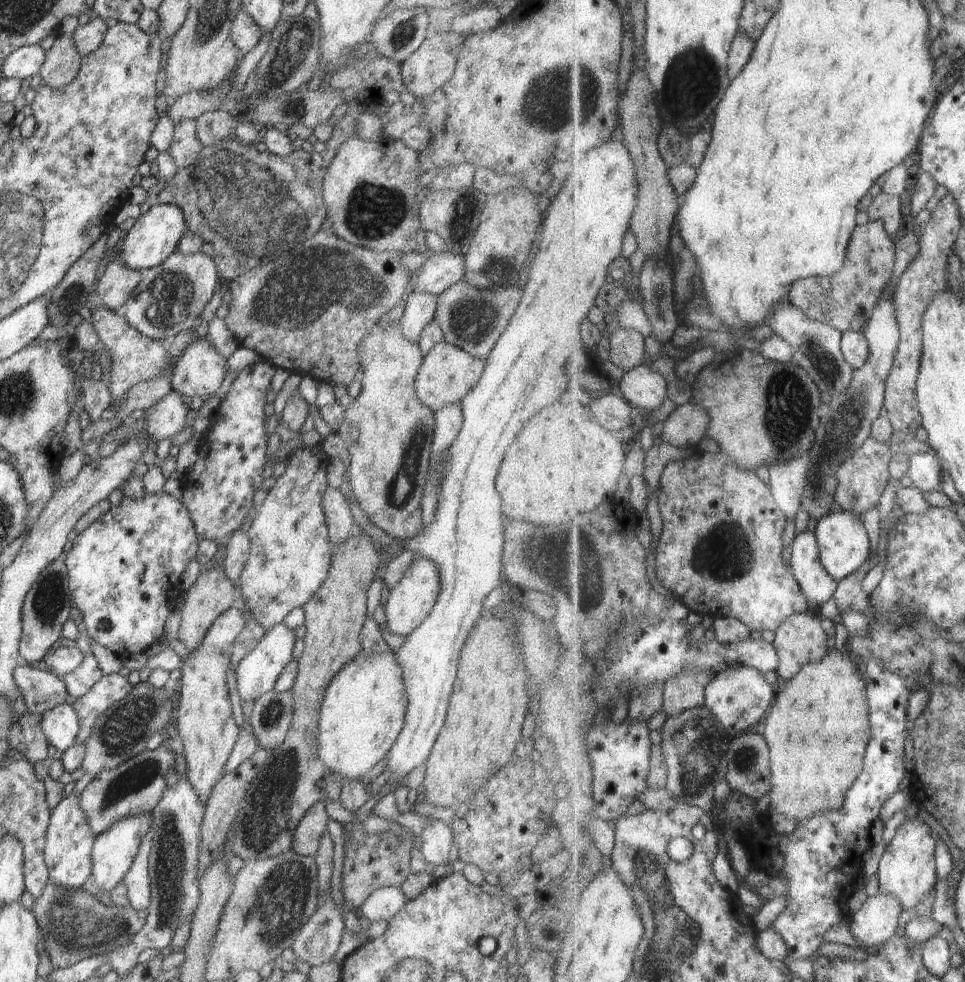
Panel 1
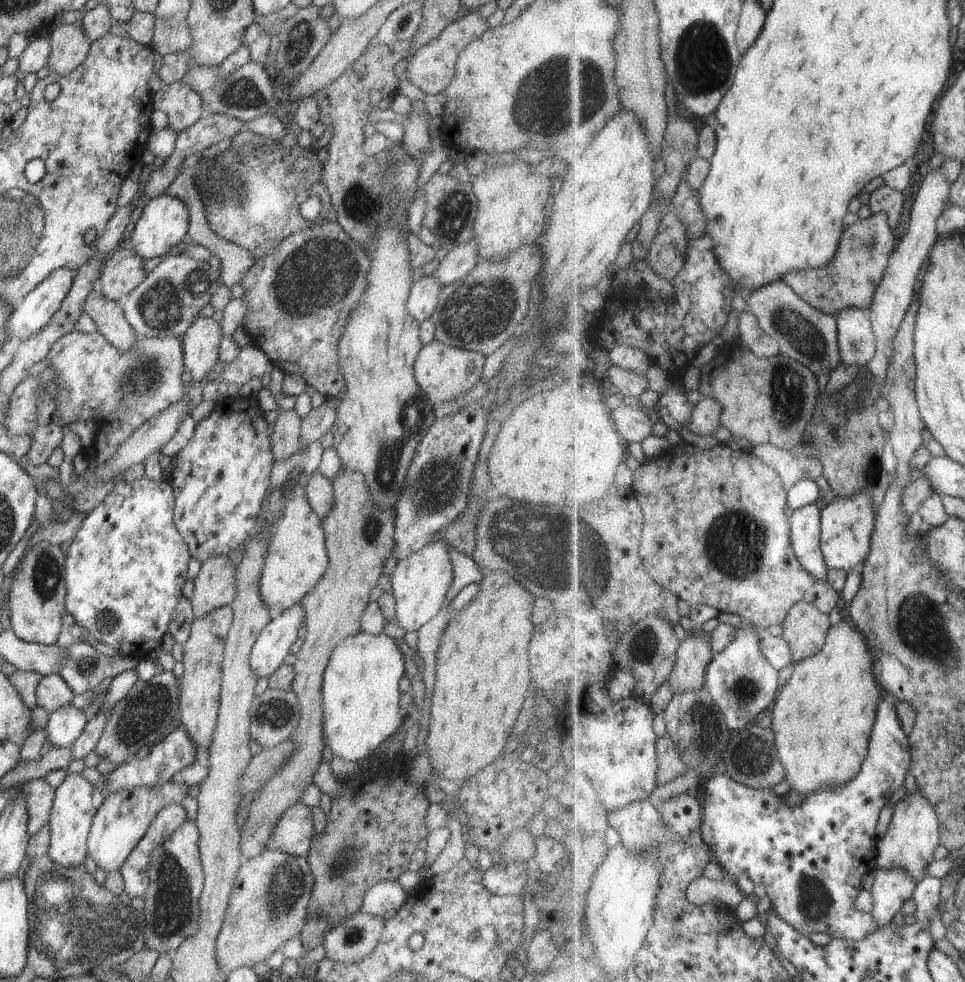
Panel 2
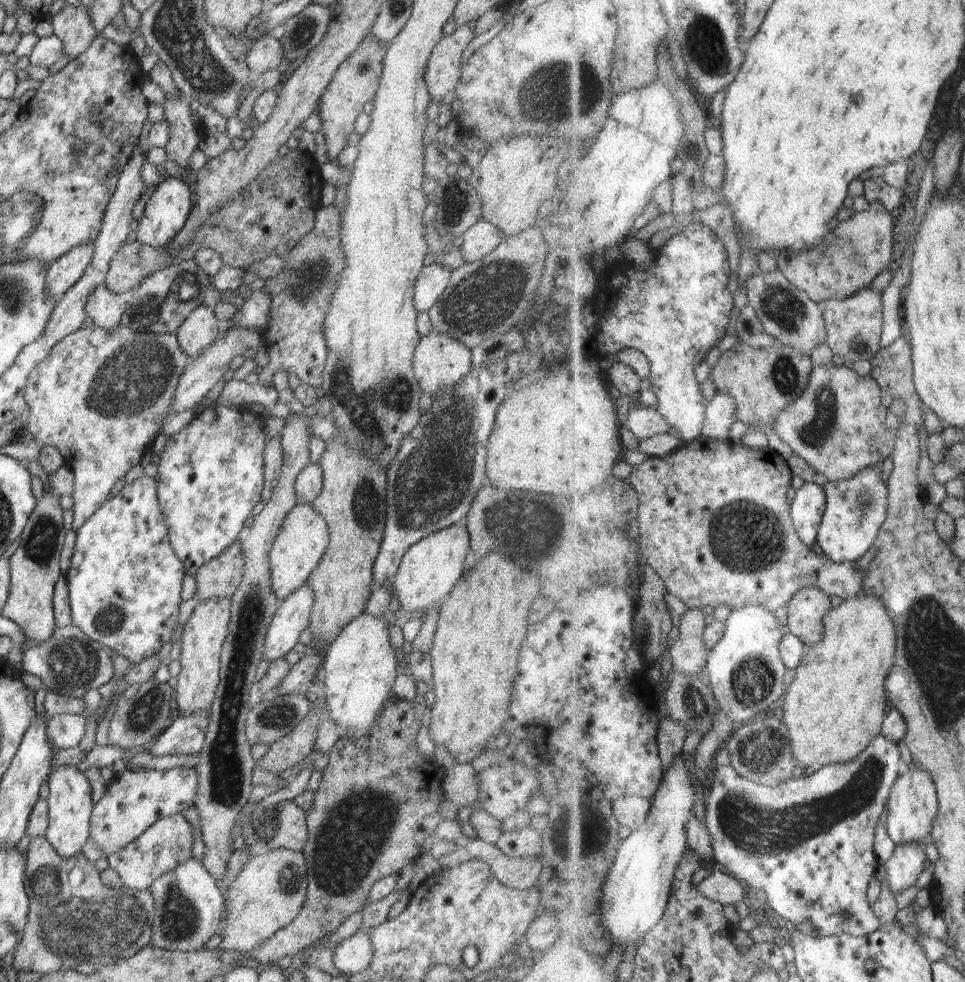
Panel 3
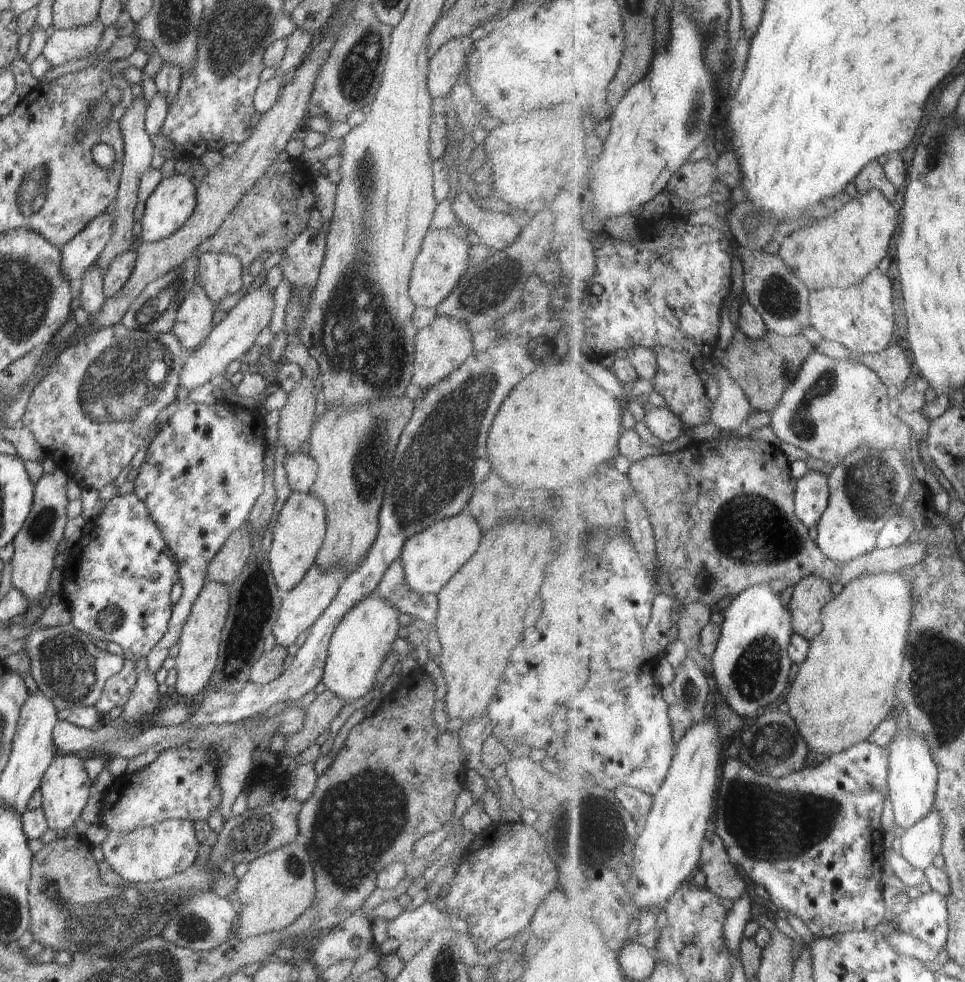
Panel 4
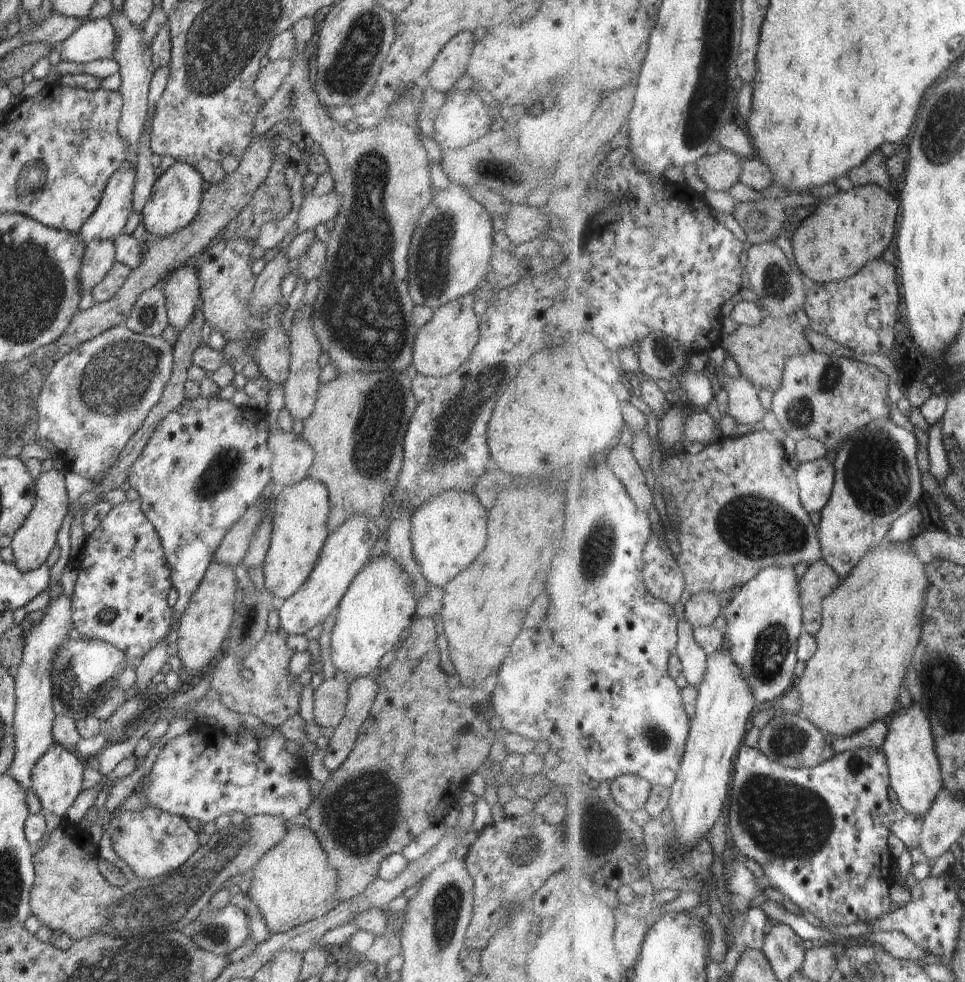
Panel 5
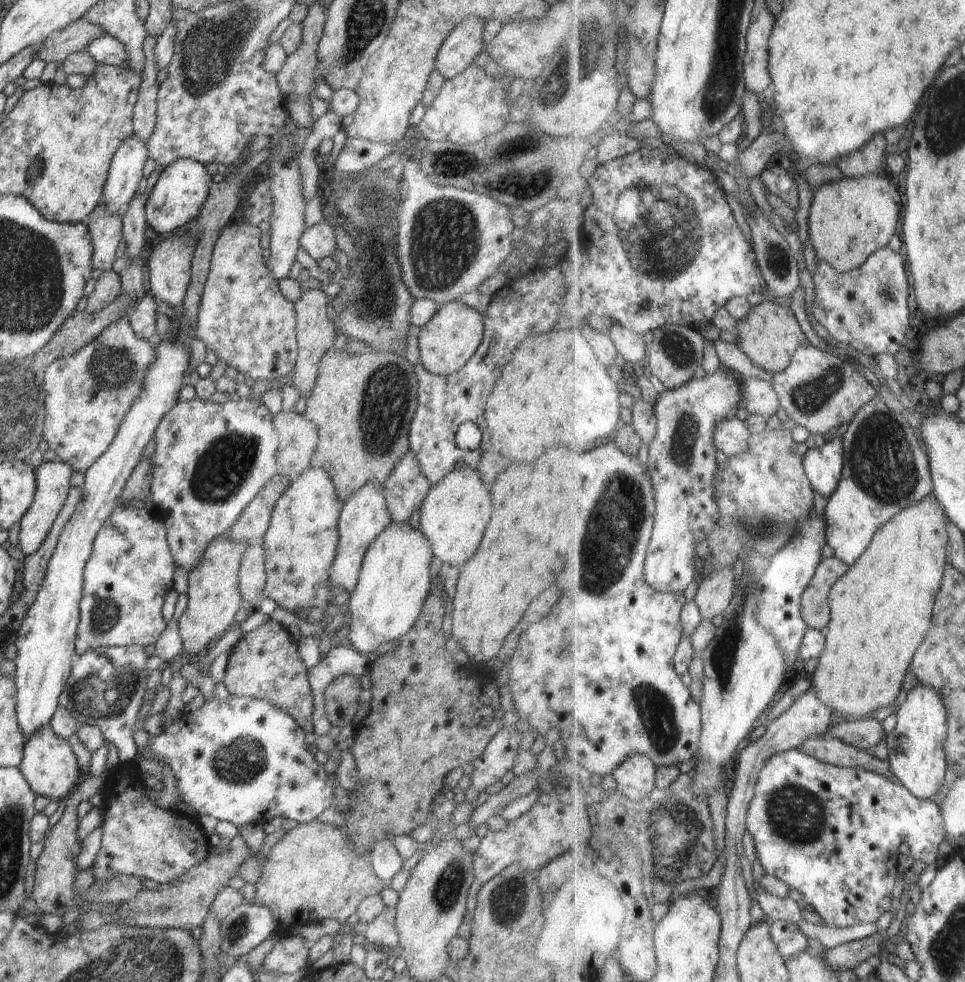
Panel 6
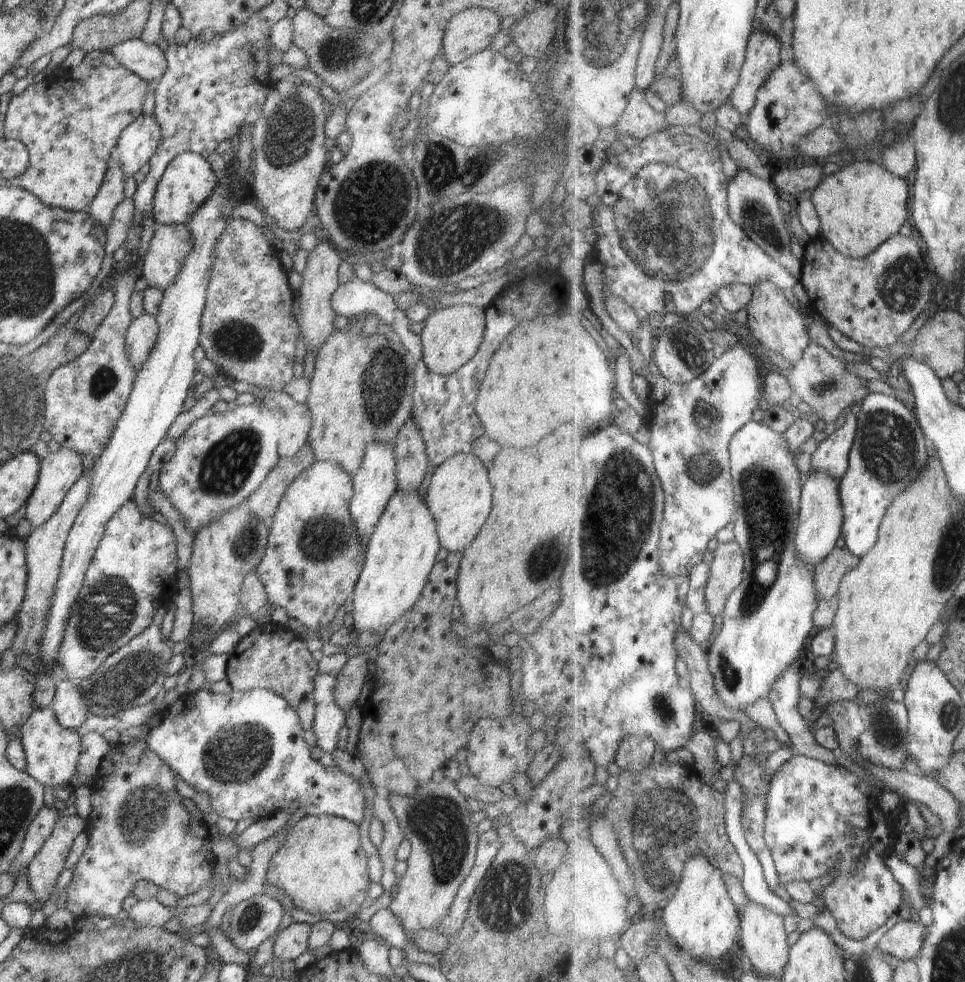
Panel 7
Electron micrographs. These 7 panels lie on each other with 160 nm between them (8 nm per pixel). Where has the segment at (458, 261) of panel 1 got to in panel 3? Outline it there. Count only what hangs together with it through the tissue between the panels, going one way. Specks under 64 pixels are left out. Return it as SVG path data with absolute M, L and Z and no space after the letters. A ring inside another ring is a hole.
M480 219L463 235L462 254L466 263L479 261L490 251L493 251L504 239L499 228L486 219Z

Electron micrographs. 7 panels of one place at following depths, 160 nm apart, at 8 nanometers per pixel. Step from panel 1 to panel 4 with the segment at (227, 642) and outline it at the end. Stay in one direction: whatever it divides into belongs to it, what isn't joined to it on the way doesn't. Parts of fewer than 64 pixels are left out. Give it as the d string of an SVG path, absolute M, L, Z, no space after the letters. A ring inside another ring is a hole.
M208 581L196 597L188 620L184 623L176 659L177 681L174 690L182 696L192 698L206 690L213 677L219 657L221 630L229 611L229 587L220 581Z

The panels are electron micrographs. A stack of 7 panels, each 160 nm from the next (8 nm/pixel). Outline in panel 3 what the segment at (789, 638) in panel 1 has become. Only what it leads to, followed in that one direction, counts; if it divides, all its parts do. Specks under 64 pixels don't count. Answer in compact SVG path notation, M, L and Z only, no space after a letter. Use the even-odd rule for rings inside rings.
M818 587L804 588L788 604L789 632L801 638L807 646L824 640L825 619L833 609L832 598Z

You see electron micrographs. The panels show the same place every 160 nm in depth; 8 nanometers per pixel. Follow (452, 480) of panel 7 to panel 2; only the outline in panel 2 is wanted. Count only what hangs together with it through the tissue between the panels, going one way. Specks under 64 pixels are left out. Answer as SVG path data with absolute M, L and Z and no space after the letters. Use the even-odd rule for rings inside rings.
M435 538L396 565L390 582L395 600L395 619L400 628L418 631L420 626L434 618L440 608L447 604L447 594L455 575L447 546Z

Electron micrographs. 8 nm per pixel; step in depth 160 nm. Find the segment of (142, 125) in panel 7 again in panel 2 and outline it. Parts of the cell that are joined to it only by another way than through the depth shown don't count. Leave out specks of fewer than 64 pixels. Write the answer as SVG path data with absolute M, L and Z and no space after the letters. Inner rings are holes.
M60 267L53 270L34 290L31 290L21 300L18 306L12 308L11 319L7 322L7 335L8 341L27 339L30 335L37 333L40 328L44 328L51 318L60 310L62 301L66 298L68 292L70 292L73 280L75 279L75 273L66 267Z

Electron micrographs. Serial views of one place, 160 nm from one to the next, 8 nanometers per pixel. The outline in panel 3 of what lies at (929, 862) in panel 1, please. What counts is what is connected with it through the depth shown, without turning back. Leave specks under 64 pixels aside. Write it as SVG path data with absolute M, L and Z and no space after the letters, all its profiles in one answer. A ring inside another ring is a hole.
M912 762L909 768L903 769L901 777L893 788L889 800L888 826L890 836L897 845L907 842L932 842L933 828L939 815L939 789L933 774L928 769Z

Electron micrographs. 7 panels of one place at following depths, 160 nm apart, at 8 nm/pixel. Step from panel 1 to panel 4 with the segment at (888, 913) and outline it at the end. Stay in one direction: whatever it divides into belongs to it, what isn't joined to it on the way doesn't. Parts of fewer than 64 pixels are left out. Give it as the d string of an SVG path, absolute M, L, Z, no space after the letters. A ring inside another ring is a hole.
M934 807L926 818L920 820L918 824L906 830L902 835L902 846L900 850L902 851L902 856L908 860L908 866L911 868L921 868L922 870L928 868L928 866L932 866L934 860L938 858L938 854L943 852L945 835L945 816L938 807Z

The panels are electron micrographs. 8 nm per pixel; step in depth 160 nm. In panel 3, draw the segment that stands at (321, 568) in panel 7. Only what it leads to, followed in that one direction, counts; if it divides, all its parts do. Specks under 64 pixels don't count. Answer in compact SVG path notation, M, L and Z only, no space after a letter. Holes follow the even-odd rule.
M297 502L287 514L269 552L271 587L280 601L307 582L312 570L319 565L328 543L329 528L322 515L311 504Z

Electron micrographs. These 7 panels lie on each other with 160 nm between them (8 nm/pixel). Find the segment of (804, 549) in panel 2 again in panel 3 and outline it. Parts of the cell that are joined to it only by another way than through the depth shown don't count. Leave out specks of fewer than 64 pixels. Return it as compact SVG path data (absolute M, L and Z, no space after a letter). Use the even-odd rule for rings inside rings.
M807 482L795 496L793 516L801 539L812 547L818 540L820 524L827 514L829 498L824 486L816 482Z

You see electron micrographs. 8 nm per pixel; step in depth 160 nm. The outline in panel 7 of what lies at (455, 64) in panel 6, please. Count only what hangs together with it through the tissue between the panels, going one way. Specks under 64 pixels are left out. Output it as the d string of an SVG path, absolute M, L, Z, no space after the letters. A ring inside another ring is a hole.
M472 7L452 16L443 36L444 58L452 65L490 48L502 18L490 8Z

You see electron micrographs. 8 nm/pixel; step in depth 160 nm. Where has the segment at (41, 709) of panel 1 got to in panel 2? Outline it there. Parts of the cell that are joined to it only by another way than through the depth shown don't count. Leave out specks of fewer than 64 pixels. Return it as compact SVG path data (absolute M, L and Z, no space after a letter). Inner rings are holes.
M58 673L44 675L37 684L35 695L37 704L49 713L63 706L70 705L75 693L62 680Z

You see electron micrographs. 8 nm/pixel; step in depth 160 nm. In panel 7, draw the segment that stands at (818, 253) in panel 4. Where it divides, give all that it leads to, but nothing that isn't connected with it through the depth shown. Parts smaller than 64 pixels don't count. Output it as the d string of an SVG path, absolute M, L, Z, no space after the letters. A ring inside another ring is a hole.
M856 161L842 168L835 175L826 177L813 192L812 199L823 222L823 236L830 239L845 257L863 259L878 251L886 240L900 234L902 226L910 218L910 194L912 192L906 179L892 174L883 163Z

